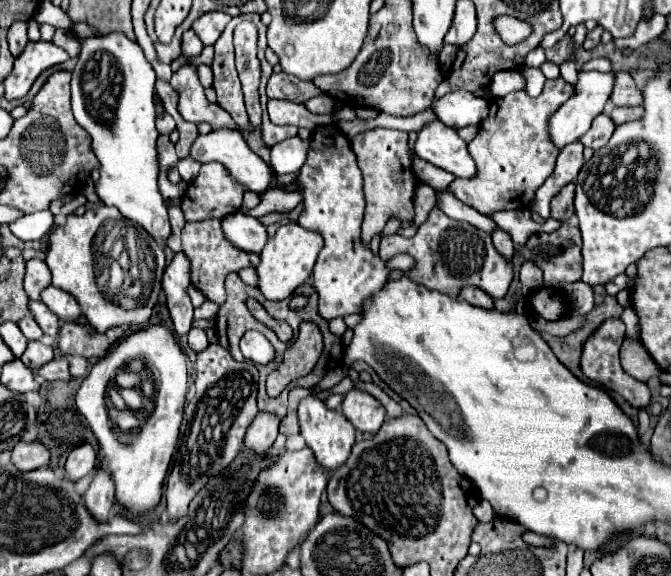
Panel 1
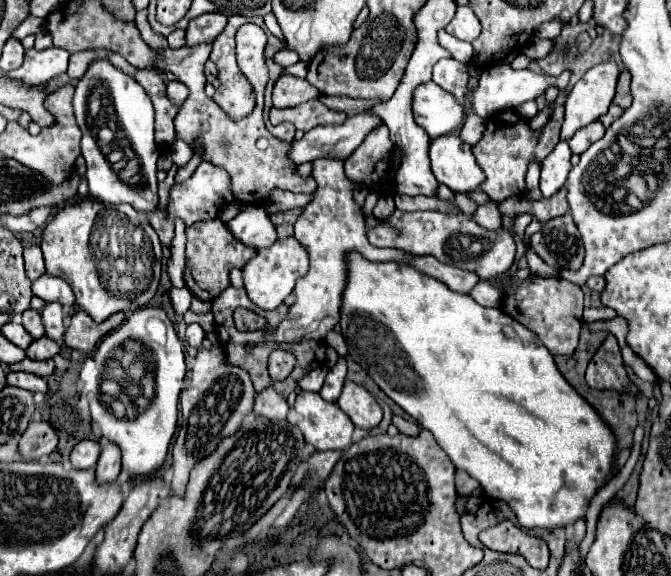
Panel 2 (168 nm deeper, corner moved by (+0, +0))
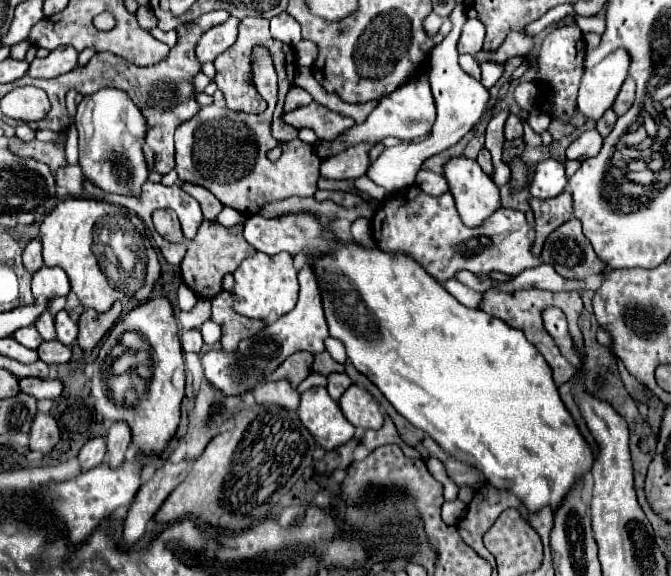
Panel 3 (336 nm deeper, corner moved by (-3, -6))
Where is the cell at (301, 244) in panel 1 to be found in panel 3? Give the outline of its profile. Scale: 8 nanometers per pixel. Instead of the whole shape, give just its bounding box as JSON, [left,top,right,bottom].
[235,252,297,322]

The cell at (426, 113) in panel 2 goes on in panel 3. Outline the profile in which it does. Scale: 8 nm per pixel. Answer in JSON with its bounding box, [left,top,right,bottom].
[313,80,437,160]

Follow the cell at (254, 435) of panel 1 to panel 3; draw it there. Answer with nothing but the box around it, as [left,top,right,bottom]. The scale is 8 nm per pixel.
[253,382,299,410]

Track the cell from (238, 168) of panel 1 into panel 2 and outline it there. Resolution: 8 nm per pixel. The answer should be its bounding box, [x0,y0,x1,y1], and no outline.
[170,140,192,168]

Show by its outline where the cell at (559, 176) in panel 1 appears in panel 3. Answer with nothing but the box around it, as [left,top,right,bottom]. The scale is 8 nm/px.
[529,158,567,198]

